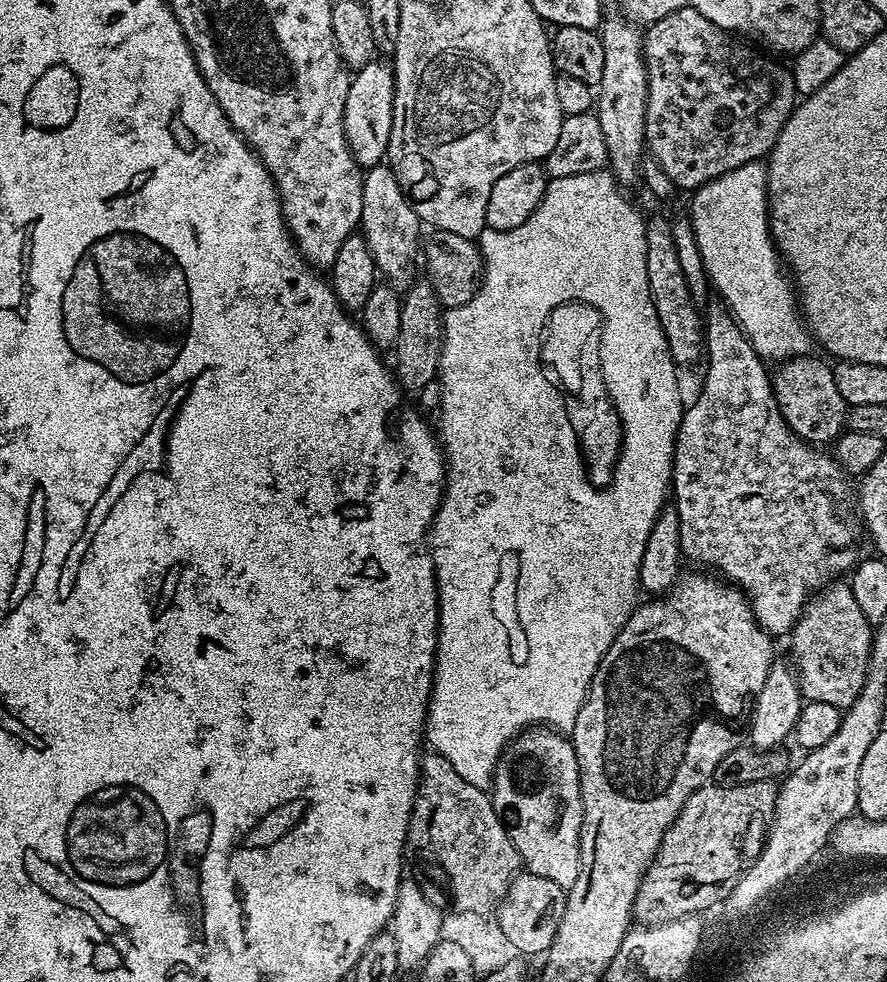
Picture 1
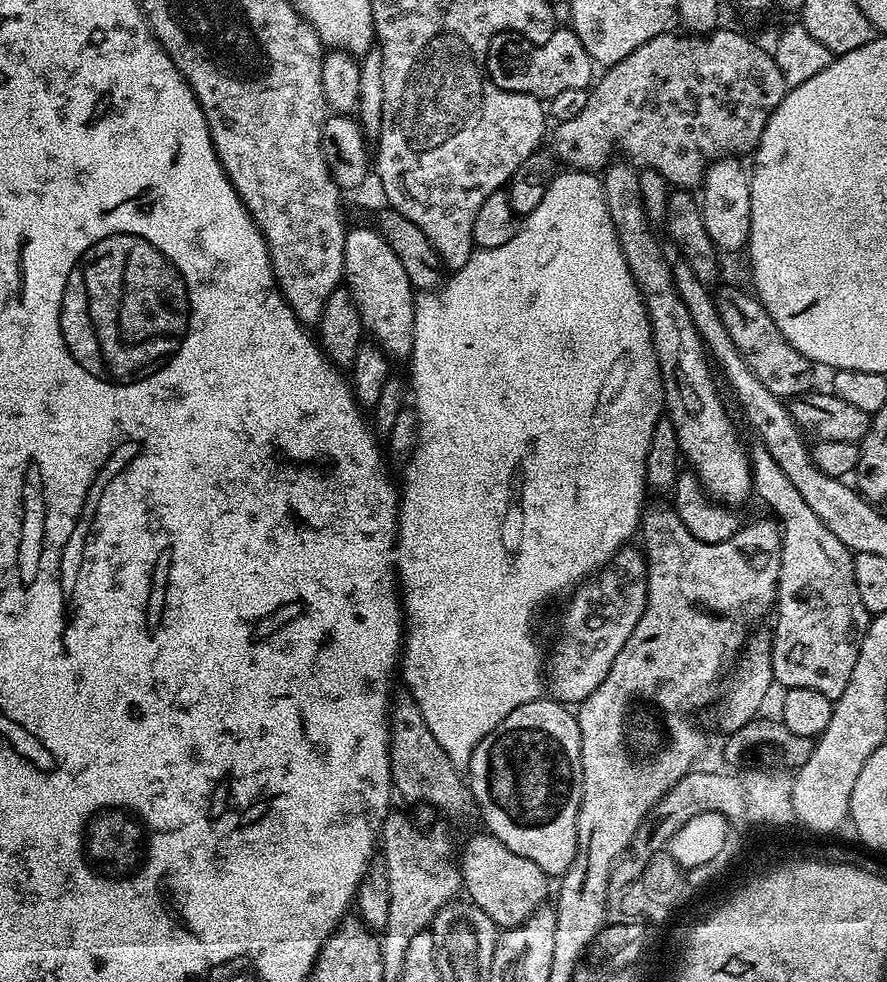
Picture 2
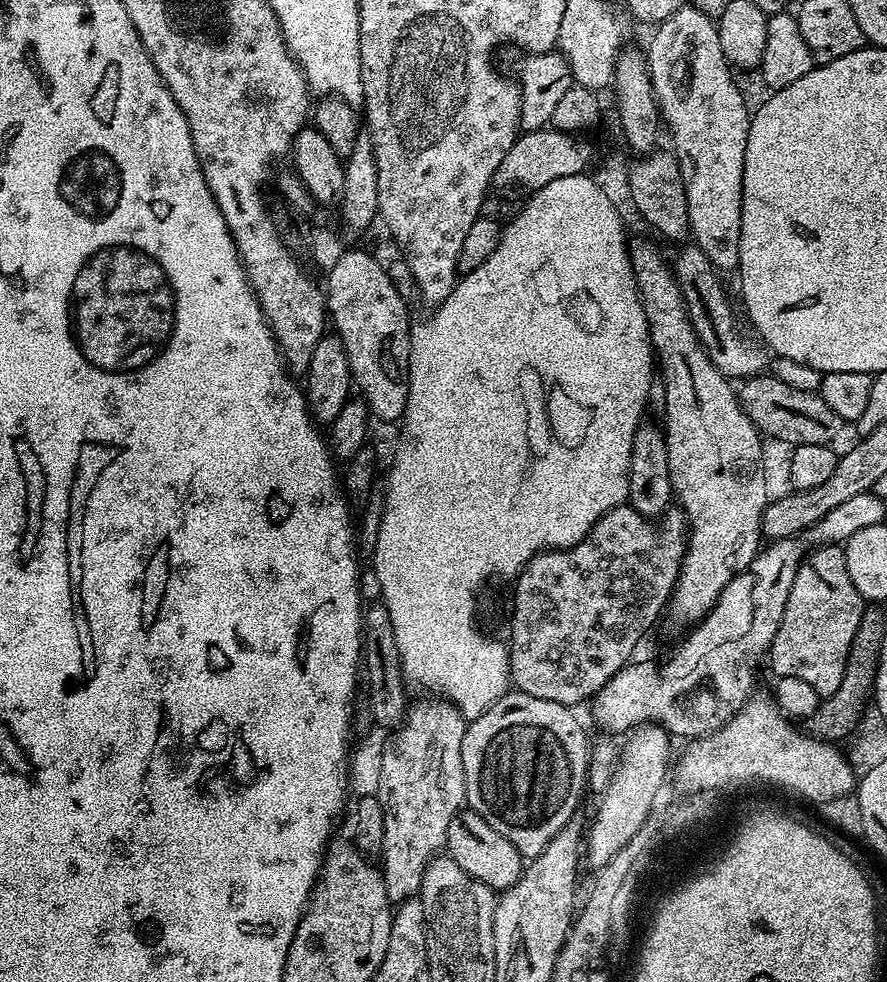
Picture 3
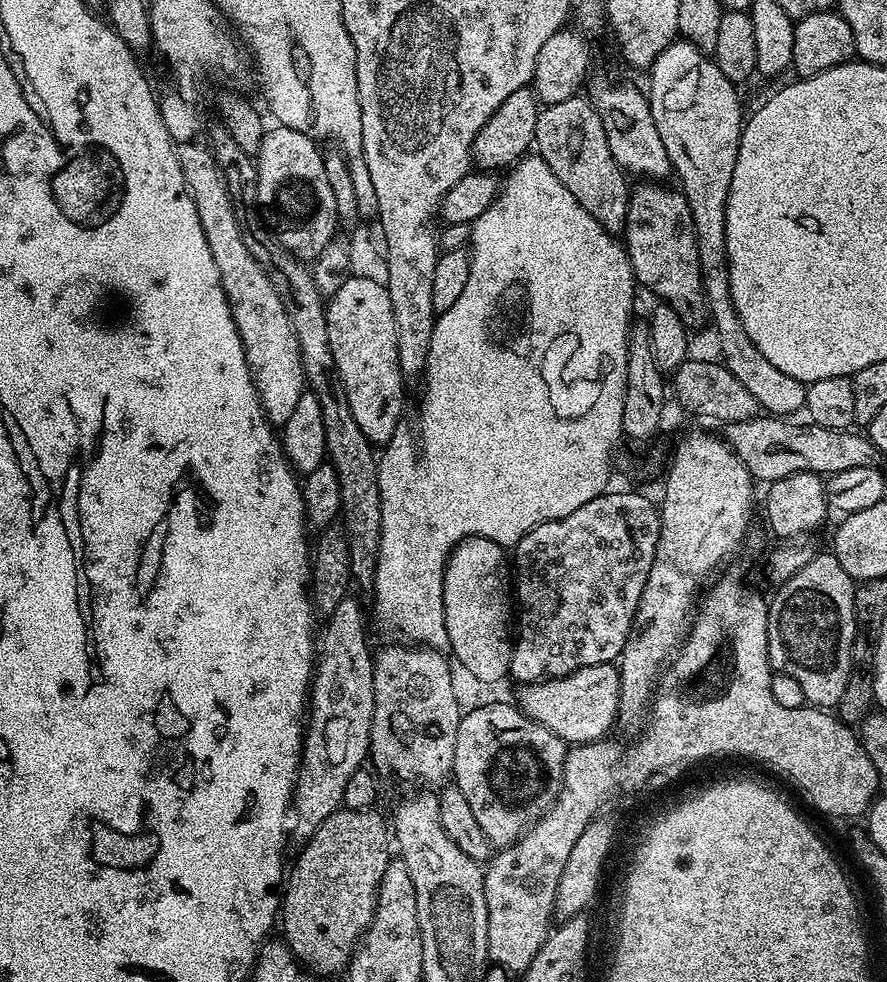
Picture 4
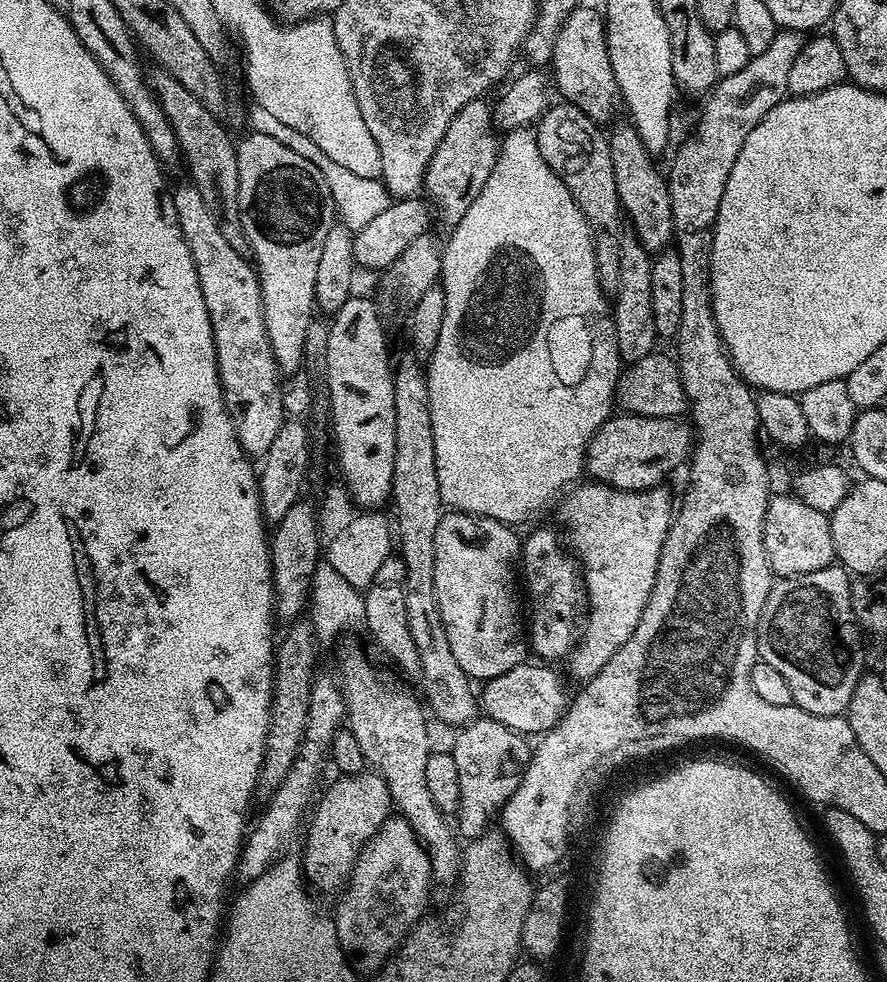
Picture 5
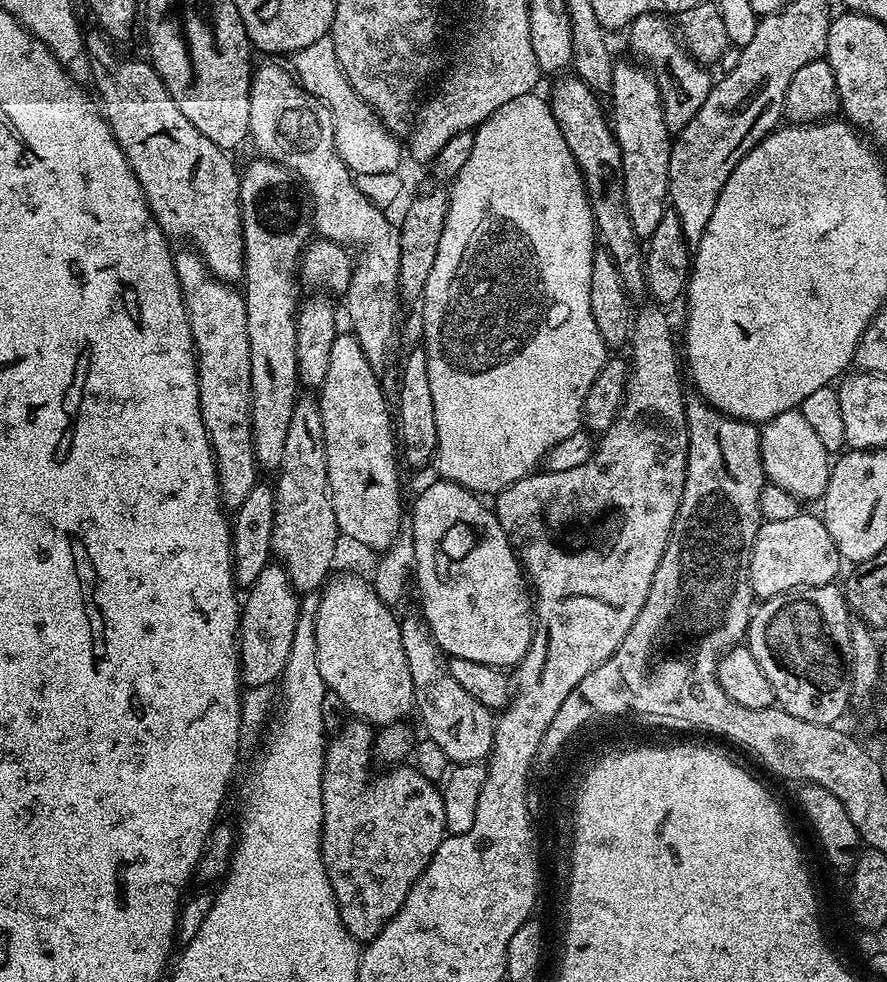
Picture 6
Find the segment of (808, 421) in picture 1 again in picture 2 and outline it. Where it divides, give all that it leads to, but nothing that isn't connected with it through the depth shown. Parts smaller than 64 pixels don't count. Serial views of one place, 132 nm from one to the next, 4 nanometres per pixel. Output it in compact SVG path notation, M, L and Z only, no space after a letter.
M732 288L728 292L728 300L720 300L716 308L726 333L741 352L746 366L758 376L762 385L772 394L781 398L795 398L804 395L813 387L812 361L798 354L798 350L794 350L790 342L786 342L782 330L774 326L774 318L770 318L768 311L762 307L751 291L743 292L740 288Z

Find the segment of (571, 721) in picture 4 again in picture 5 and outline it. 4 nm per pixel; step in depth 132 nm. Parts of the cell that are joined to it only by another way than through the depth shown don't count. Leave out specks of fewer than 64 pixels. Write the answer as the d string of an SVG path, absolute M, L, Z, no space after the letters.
M525 662L514 666L514 670L506 670L506 674L498 674L483 685L482 708L487 719L502 722L502 726L514 729L521 734L549 732L564 716L570 703L570 692L564 689L560 676L552 668L543 668L543 663Z

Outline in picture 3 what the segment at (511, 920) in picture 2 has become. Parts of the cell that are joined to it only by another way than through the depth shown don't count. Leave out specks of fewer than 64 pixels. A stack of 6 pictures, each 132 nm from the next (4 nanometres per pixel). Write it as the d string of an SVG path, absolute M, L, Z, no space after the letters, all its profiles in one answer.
M472 809L457 813L447 830L446 854L476 881L501 892L514 885L524 869L524 858L509 839L503 838L485 819Z

